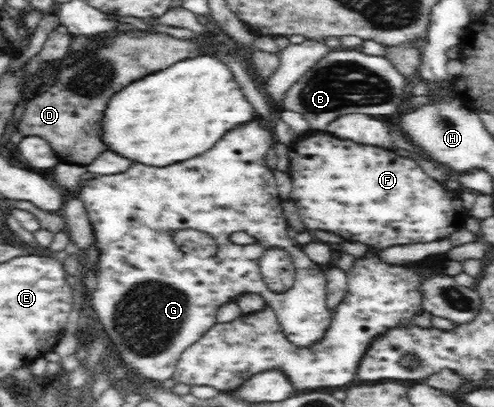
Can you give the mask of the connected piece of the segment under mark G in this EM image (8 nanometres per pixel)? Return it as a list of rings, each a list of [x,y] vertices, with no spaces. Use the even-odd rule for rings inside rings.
[[[252,121],[248,125],[240,125],[240,129],[232,129],[232,133],[228,133],[228,137],[223,137],[222,141],[214,144],[207,152],[202,153],[200,157],[192,157],[186,161],[179,161],[166,167],[140,165],[140,163],[132,163],[130,169],[126,169],[124,173],[115,173],[114,175],[101,175],[97,178],[92,178],[90,181],[85,181],[79,191],[78,197],[84,202],[86,211],[88,212],[92,226],[94,227],[95,244],[99,248],[99,272],[97,273],[97,283],[93,293],[90,295],[92,300],[93,309],[95,310],[98,323],[101,323],[105,334],[110,338],[110,345],[114,347],[119,353],[120,362],[124,363],[126,367],[129,367],[132,371],[135,371],[138,375],[152,379],[156,382],[164,381],[173,377],[173,373],[176,371],[176,366],[180,356],[190,346],[193,346],[199,339],[206,335],[213,325],[218,323],[217,309],[224,304],[237,303],[240,296],[246,294],[256,294],[265,299],[268,306],[272,308],[272,311],[277,315],[280,322],[282,331],[287,335],[287,338],[294,344],[300,347],[308,347],[314,345],[316,342],[323,338],[323,335],[328,331],[330,327],[333,310],[331,310],[326,303],[327,300],[327,279],[321,266],[310,260],[306,254],[304,254],[301,245],[299,245],[294,239],[288,236],[288,223],[285,212],[283,211],[283,200],[280,197],[278,191],[278,184],[274,177],[274,172],[268,165],[266,165],[266,151],[274,147],[276,139],[273,136],[272,130],[264,128],[262,125],[258,125],[258,121]],[[182,229],[194,229],[199,230],[208,235],[212,235],[217,240],[219,250],[216,251],[215,256],[211,258],[199,259],[191,254],[185,254],[182,250],[176,247],[176,244],[169,239],[170,233],[176,232]],[[246,232],[251,237],[256,239],[252,244],[234,244],[228,240],[230,233]],[[270,248],[280,248],[287,251],[292,255],[292,261],[294,261],[295,267],[295,282],[290,289],[284,289],[282,292],[276,292],[270,287],[265,285],[265,281],[261,276],[259,259],[264,255],[266,250]]]

